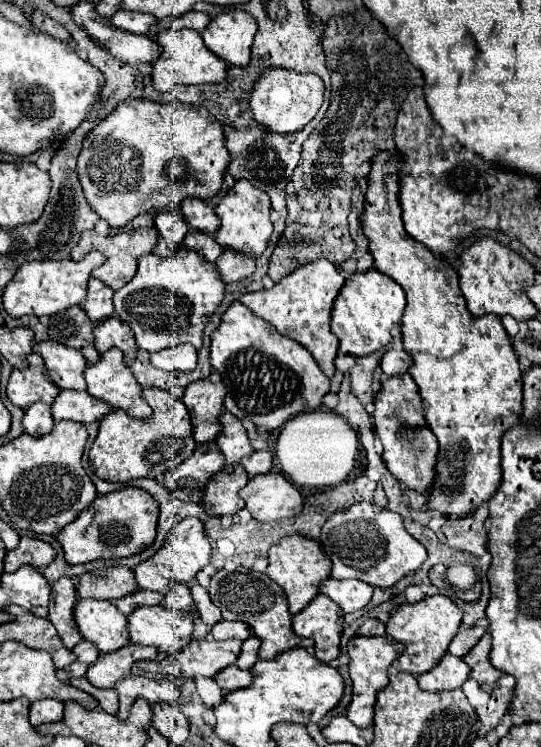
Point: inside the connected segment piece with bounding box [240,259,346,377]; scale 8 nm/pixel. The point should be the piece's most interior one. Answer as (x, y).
(300, 306)

